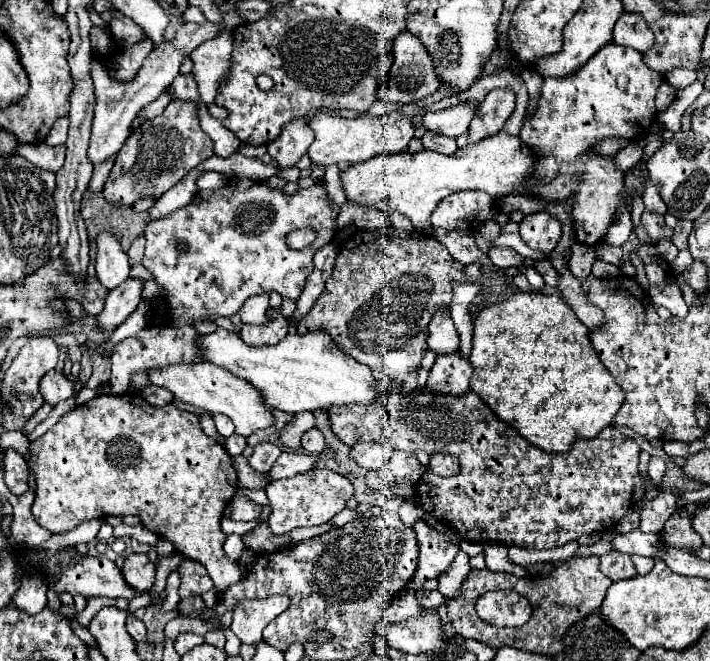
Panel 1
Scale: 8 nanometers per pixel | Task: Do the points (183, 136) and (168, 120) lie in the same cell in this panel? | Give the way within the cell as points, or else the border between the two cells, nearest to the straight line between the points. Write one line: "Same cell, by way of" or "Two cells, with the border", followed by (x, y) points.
Same cell, by way of (183, 129)

